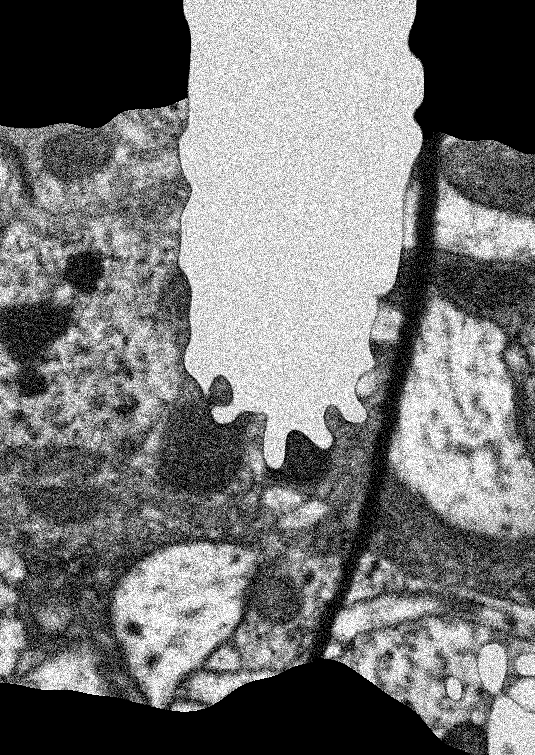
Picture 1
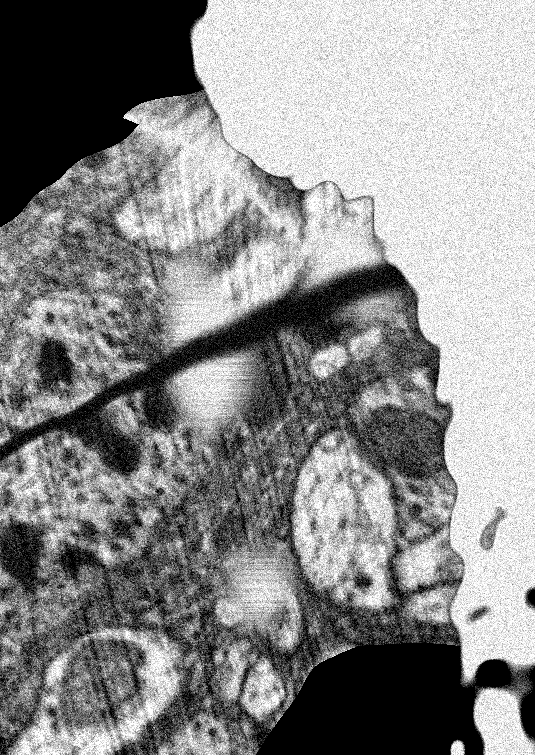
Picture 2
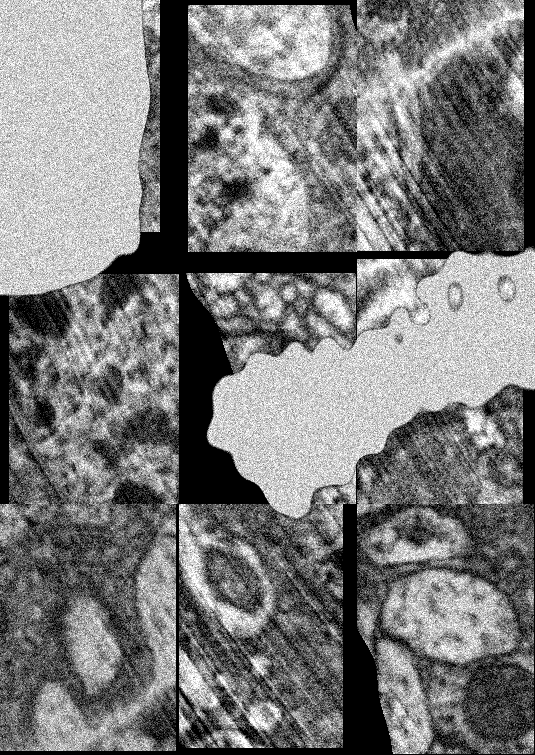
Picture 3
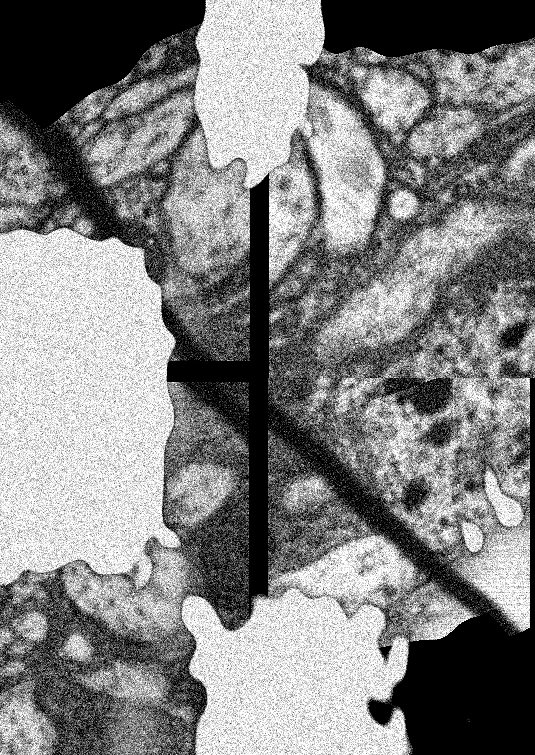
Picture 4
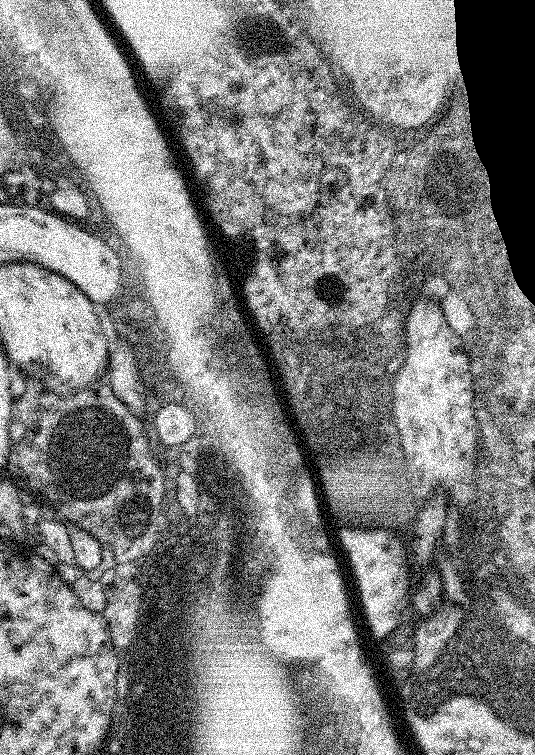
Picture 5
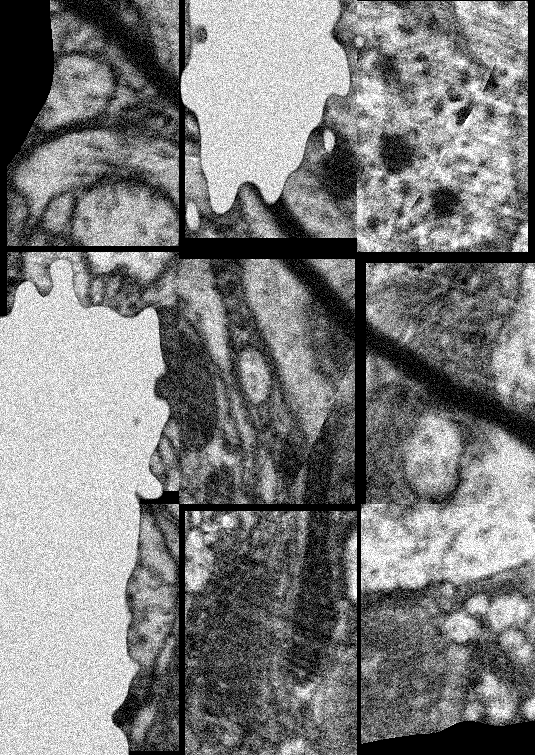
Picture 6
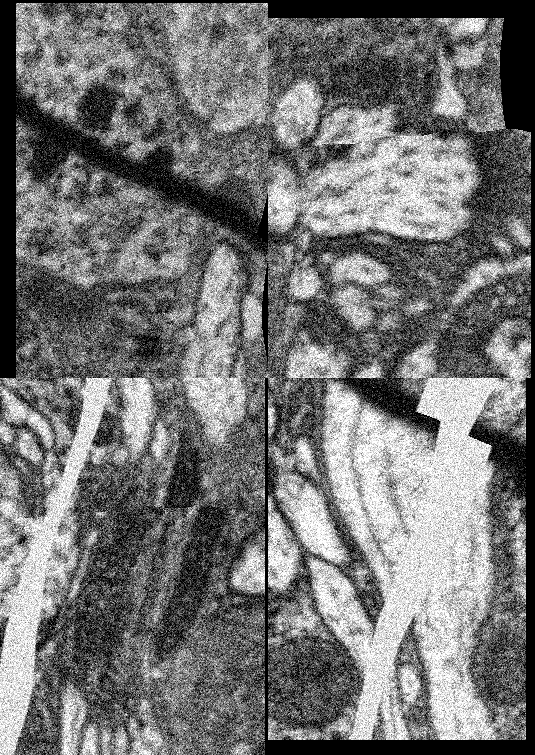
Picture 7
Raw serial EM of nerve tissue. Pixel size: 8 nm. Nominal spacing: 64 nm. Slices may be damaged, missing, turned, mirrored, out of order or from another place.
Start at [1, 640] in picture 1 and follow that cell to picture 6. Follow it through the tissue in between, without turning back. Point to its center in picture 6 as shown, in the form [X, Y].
[76, 90]

